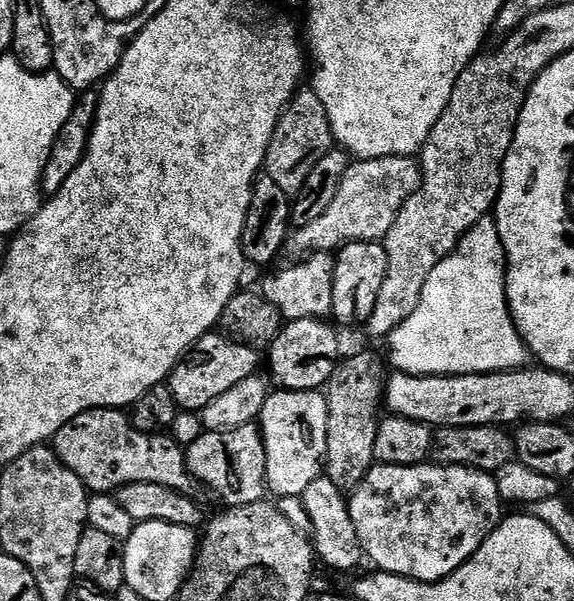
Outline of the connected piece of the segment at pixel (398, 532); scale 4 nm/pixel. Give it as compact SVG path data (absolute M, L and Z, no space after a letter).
M384 462L371 467L371 470L358 486L354 487L350 495L351 519L359 532L359 541L368 559L376 562L380 571L388 574L402 574L404 578L414 578L416 582L439 582L442 578L448 578L454 570L460 570L481 548L481 544L495 531L496 526L505 517L505 501L499 492L498 481L488 471L477 470L470 466L449 466L446 464L420 464L417 466L398 466Z

